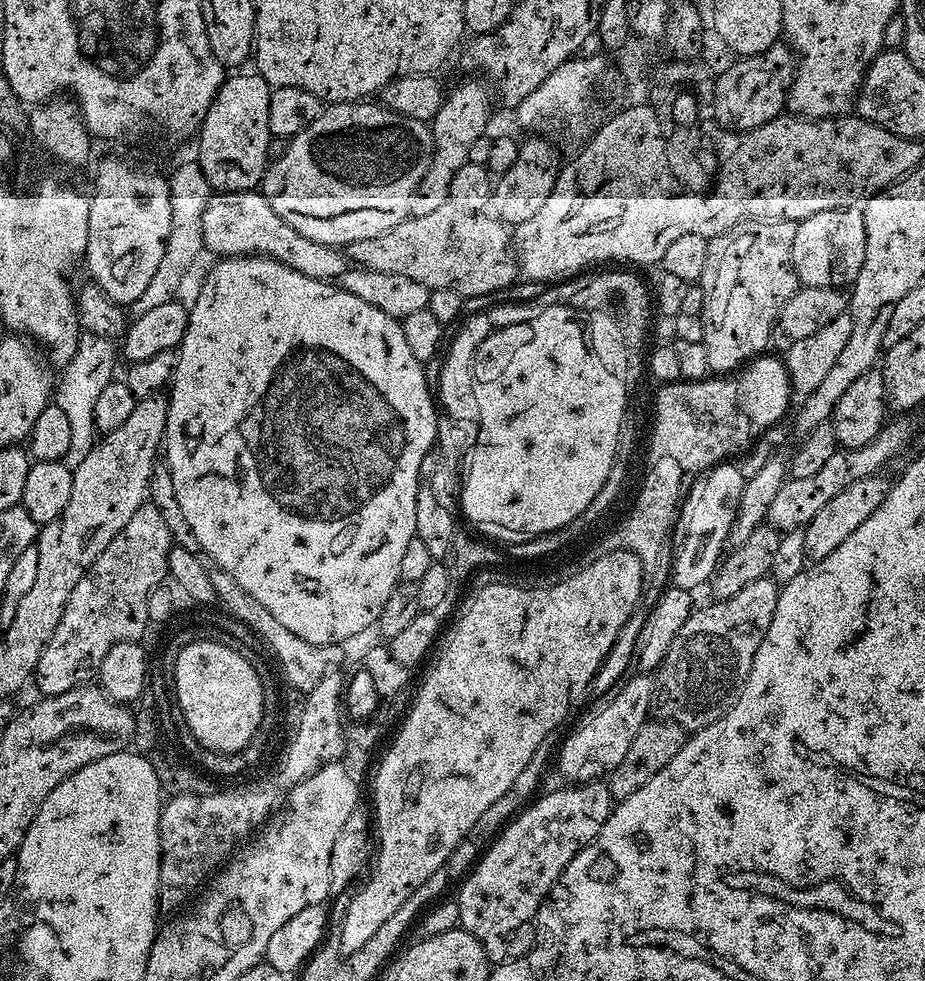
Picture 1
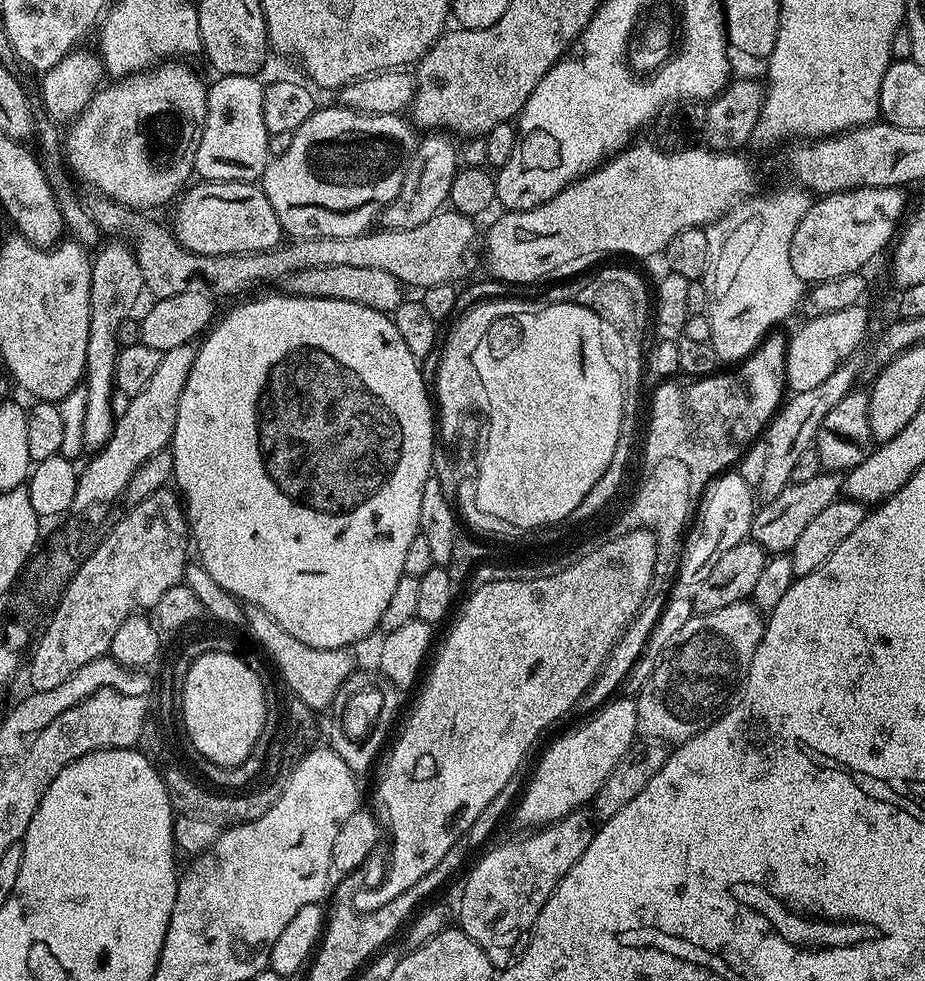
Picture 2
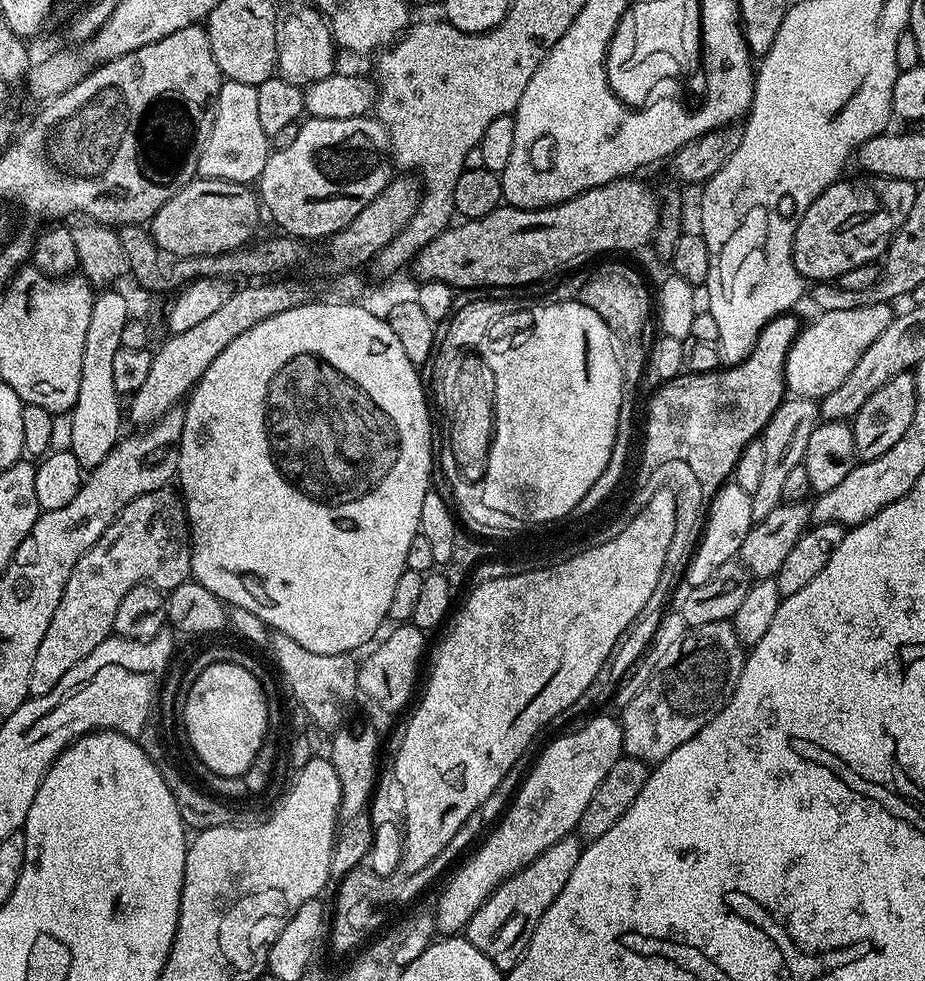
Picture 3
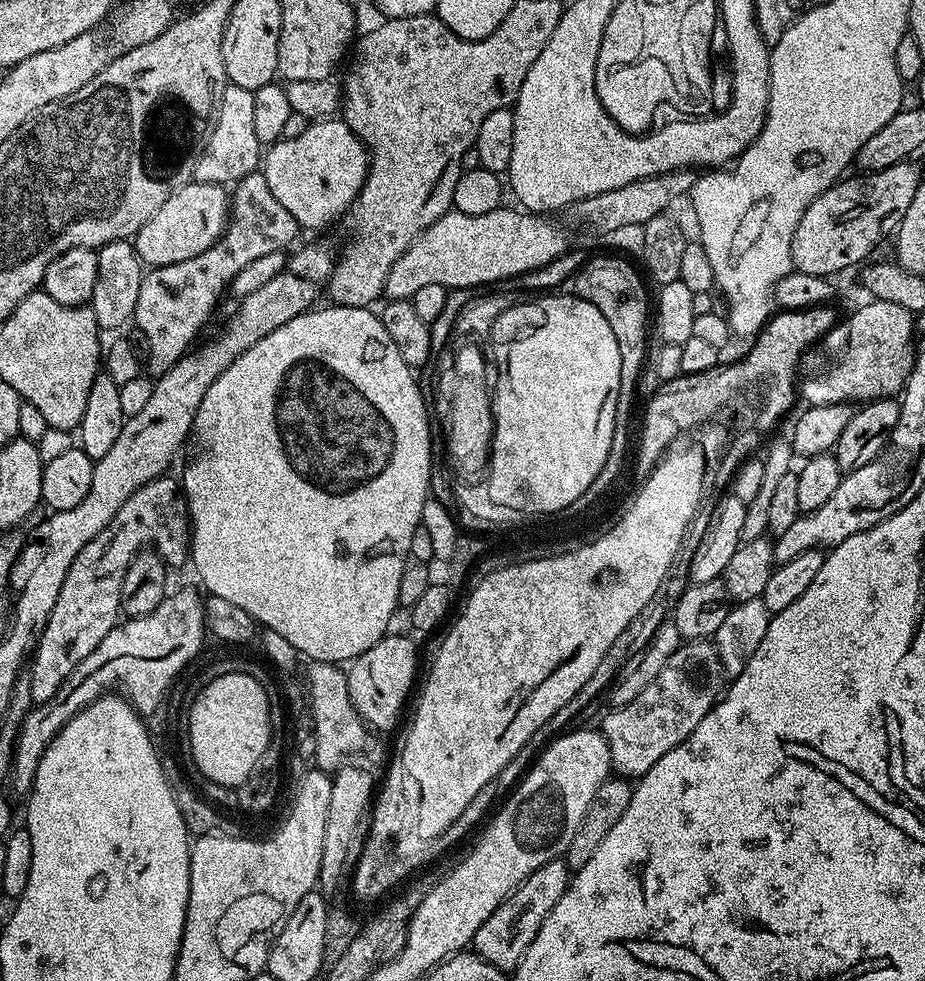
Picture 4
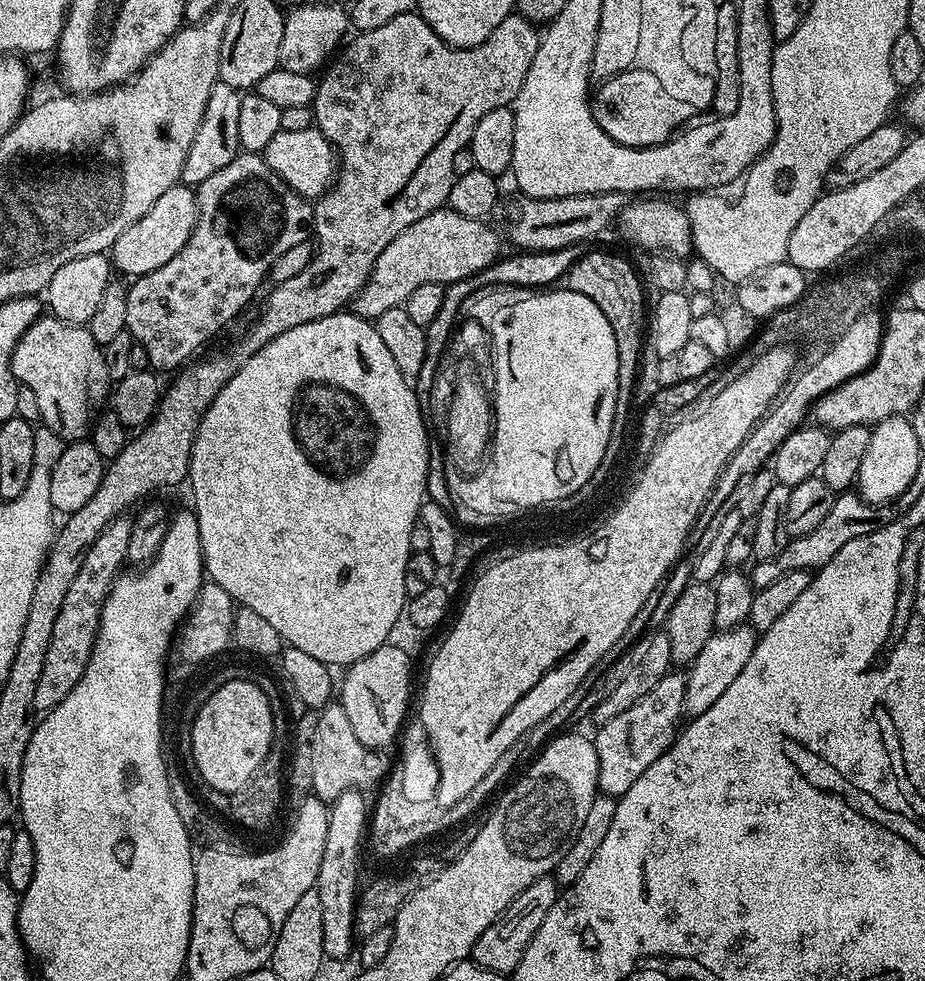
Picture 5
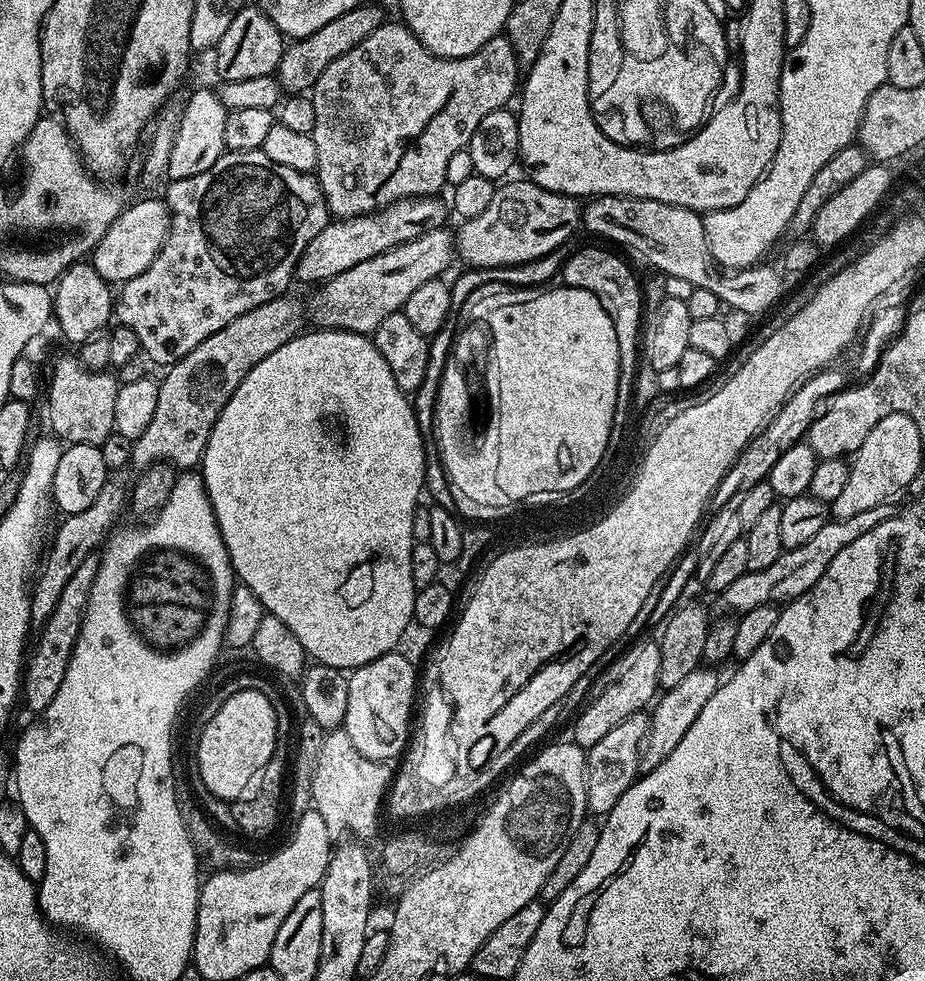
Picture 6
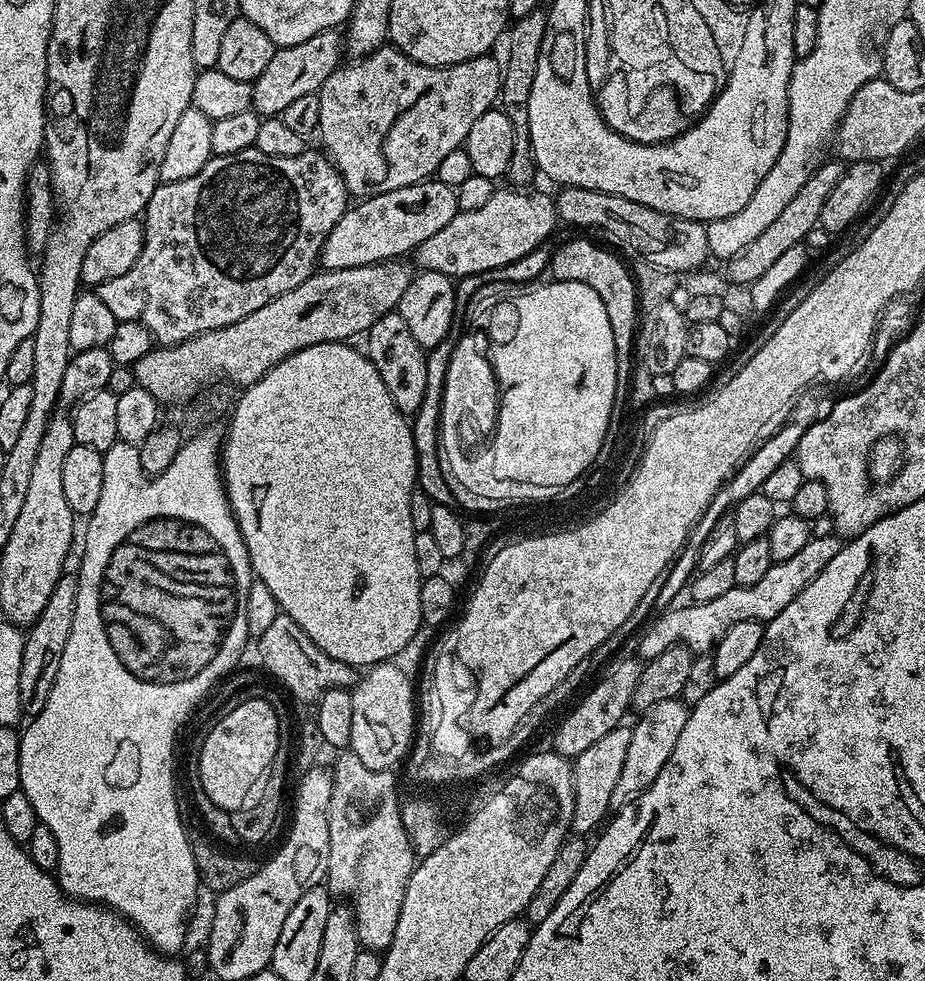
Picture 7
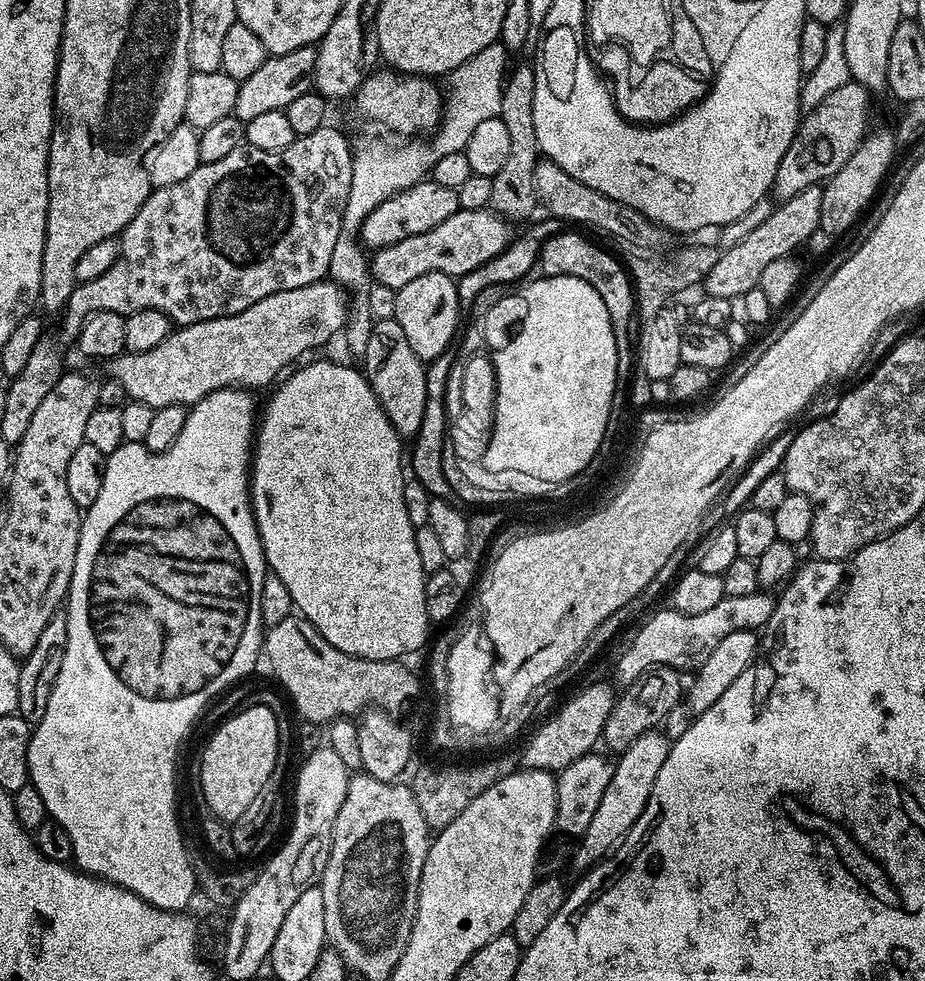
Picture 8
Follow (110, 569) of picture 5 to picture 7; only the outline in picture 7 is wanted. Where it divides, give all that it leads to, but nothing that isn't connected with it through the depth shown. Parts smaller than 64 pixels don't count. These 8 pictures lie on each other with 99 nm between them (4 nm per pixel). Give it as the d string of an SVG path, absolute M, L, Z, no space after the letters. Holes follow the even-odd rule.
M65 574L54 586L50 602L42 609L42 614L27 629L22 650L22 670L18 678L18 698L20 710L25 717L37 716L50 698L50 686L58 678L58 662L62 662L62 650L70 638L70 626L74 626L74 606L78 598L78 579L75 575Z

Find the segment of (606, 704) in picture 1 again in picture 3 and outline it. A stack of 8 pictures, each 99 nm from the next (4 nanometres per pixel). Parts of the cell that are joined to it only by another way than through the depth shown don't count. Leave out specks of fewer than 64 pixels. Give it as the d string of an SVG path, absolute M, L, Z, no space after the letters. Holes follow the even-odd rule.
M615 715L595 716L585 719L581 723L585 724L577 732L568 732L565 736L558 737L537 758L536 765L533 768L531 765L530 771L523 777L520 787L516 790L516 795L512 797L506 811L499 817L498 823L483 837L484 845L482 845L482 840L479 847L455 869L457 872L449 878L448 885L445 886L444 893L440 896L440 901L437 902L436 908L434 907L435 924L441 933L463 933L467 929L470 918L474 916L474 910L478 910L478 906L482 906L482 902L486 902L486 898L490 898L492 891L503 880L510 878L518 870L522 870L534 858L538 858L538 854L550 850L550 846L554 846L554 842L558 842L563 836L571 836L575 833L576 824L582 818L582 810L586 810L586 805L590 803L594 790L598 790L602 778L606 778L606 774L610 774L610 766L614 766L614 762L620 760L624 750L622 726L619 719Z

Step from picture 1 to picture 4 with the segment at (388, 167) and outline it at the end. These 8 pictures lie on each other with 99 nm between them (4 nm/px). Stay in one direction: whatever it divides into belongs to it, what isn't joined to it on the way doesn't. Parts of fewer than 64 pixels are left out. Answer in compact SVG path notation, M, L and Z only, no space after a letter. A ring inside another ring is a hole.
M325 118L309 123L308 129L289 140L279 139L263 153L262 171L270 186L270 194L294 214L297 225L304 228L324 228L340 211L351 209L356 202L356 195L368 177L368 149L364 143L344 124L340 118Z

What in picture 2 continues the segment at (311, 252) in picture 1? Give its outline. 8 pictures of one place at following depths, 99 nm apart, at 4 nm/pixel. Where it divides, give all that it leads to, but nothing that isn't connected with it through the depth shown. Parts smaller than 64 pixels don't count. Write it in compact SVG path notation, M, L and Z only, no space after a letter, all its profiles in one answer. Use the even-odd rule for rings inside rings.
M242 180L196 182L179 197L176 206L174 235L176 241L191 252L211 256L265 252L281 243L278 214L274 214L274 206L270 206L270 198L266 198L259 183Z

